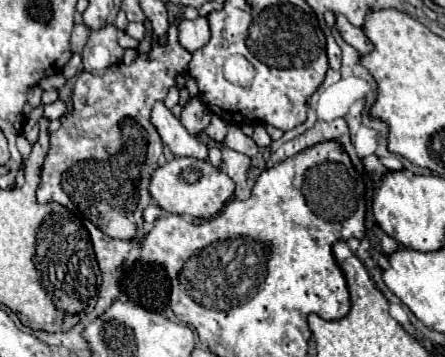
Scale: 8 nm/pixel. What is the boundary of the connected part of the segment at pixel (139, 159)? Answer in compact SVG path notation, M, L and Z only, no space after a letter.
M175 20L175 24L169 26L167 46L153 44L153 62L147 62L147 54L143 54L129 66L123 62L113 64L101 76L81 72L73 86L73 112L61 116L61 128L55 134L51 134L51 148L49 148L49 154L43 164L41 184L37 190L37 202L41 202L41 204L57 202L57 204L69 208L71 212L75 212L81 218L81 222L85 222L85 228L89 230L101 272L117 270L123 264L125 254L131 250L131 242L105 244L109 240L87 218L87 206L121 206L127 214L141 218L143 208L151 202L151 196L147 190L149 178L161 164L165 164L165 156L163 156L165 144L163 144L157 128L151 124L151 108L157 100L165 100L169 88L175 86L173 76L177 72L185 72L187 64L191 60L191 54L179 46L177 22L179 20Z

